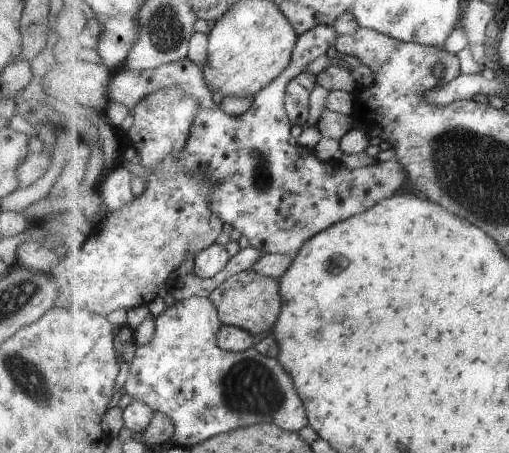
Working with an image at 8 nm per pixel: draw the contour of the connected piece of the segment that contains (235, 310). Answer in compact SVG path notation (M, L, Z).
M252 268L225 279L209 298L217 308L223 324L246 329L253 335L273 332L283 309L280 281L271 276L259 275Z

